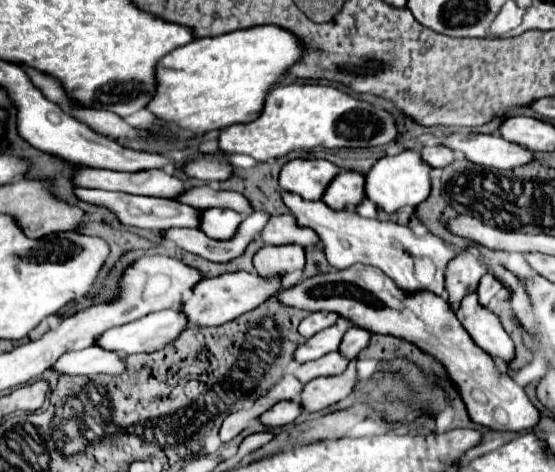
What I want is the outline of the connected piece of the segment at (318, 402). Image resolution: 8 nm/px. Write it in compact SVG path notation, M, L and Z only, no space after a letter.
M352 359L342 375L318 377L318 379L310 381L300 395L300 399L302 399L300 403L304 405L304 411L320 411L320 409L344 399L354 389L356 379L358 379L356 363L358 363L358 359Z

